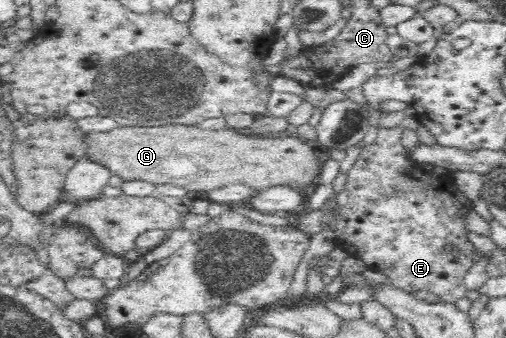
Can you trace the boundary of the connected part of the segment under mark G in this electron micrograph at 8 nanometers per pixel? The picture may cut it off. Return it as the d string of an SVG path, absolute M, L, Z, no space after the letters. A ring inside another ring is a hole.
M168 124L163 126L118 126L110 131L88 132L83 136L83 155L100 165L124 182L144 181L154 186L174 183L184 187L189 195L192 191L215 191L222 185L246 183L255 191L270 189L278 185L290 185L302 190L314 180L322 169L322 163L316 156L314 144L292 135L284 138L266 138L261 135L246 135L236 130L206 131L194 125Z

